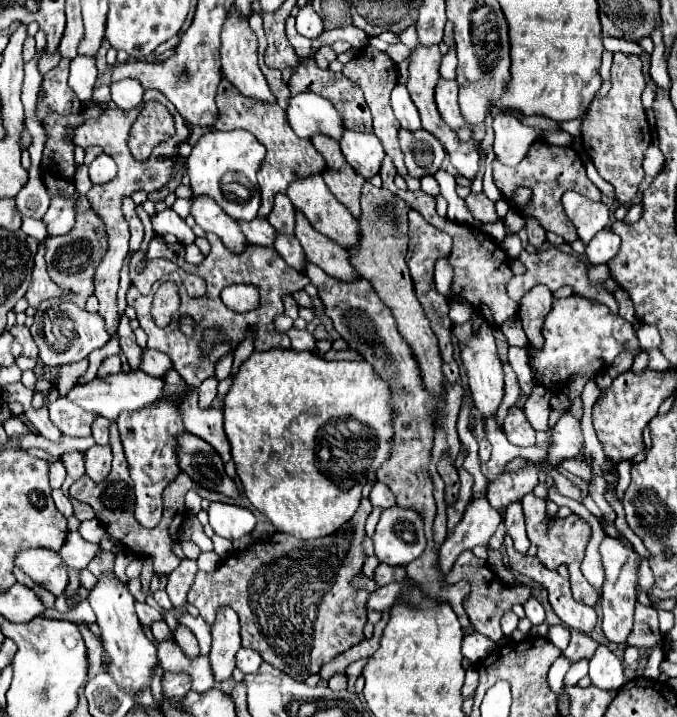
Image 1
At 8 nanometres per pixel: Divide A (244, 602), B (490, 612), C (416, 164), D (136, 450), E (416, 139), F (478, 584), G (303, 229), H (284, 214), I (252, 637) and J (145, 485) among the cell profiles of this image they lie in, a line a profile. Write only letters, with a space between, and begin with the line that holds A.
A I
B F
C E
D J
G
H

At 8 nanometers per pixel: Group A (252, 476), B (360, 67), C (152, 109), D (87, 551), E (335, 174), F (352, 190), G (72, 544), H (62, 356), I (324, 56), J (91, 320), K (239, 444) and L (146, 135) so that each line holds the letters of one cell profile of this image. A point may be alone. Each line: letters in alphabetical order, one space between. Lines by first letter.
A K
B
C L
D G
E F
H J
I

